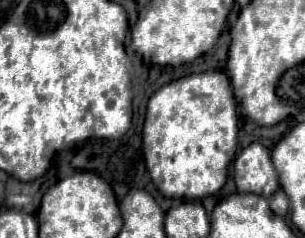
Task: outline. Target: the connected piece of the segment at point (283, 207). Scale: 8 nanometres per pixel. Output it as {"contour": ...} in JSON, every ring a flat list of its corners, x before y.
{"contour":[[277,190,277,192,269,198,269,206,271,206,271,210,275,210,275,214,285,216,287,210,289,210,289,198,287,198,287,194,285,194,283,190]]}

